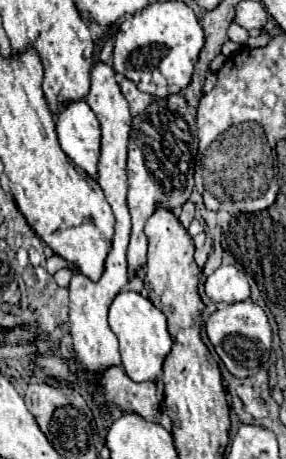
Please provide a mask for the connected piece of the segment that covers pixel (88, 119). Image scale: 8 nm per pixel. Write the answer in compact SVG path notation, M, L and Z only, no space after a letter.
M84 100L64 106L56 120L56 132L62 150L76 168L86 172L90 178L96 178L102 136L100 122L90 106Z

